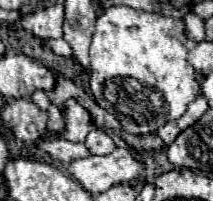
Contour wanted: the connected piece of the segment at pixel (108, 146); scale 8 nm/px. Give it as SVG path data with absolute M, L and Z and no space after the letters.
M92 129L84 143L86 143L86 149L90 151L90 155L110 155L116 149L110 135L106 135L102 129Z

